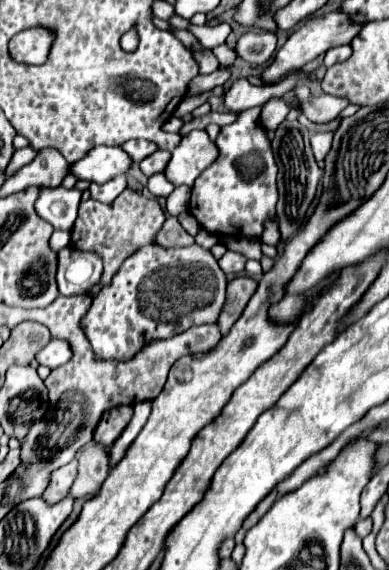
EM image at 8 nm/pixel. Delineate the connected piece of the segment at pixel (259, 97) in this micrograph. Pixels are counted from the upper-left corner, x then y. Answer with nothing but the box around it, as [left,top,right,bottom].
[224,73,306,113]

